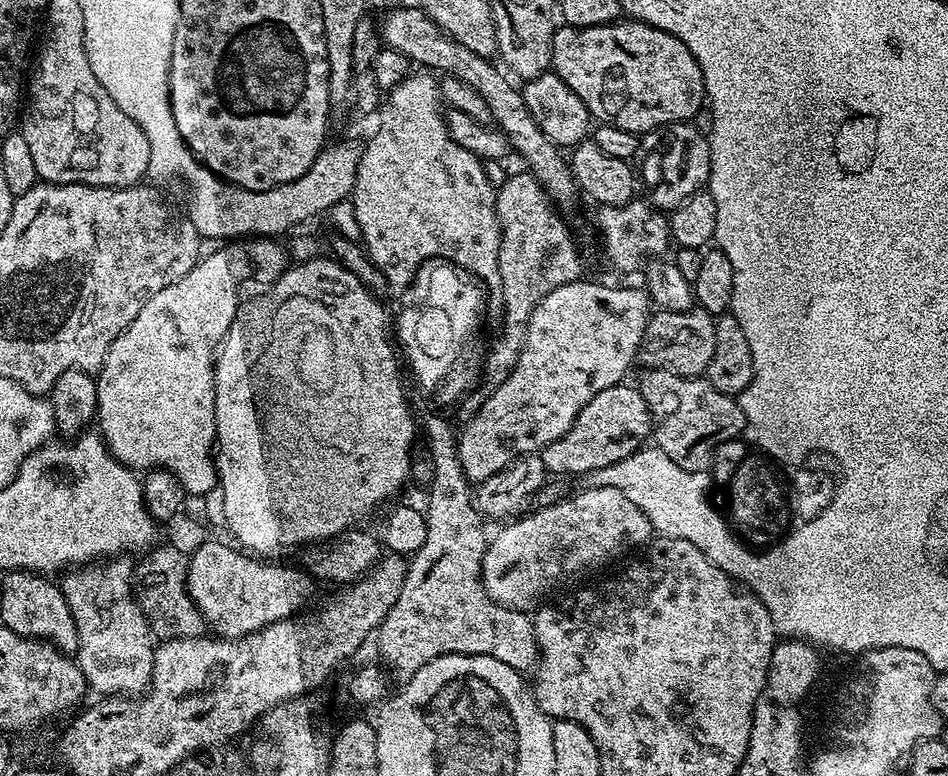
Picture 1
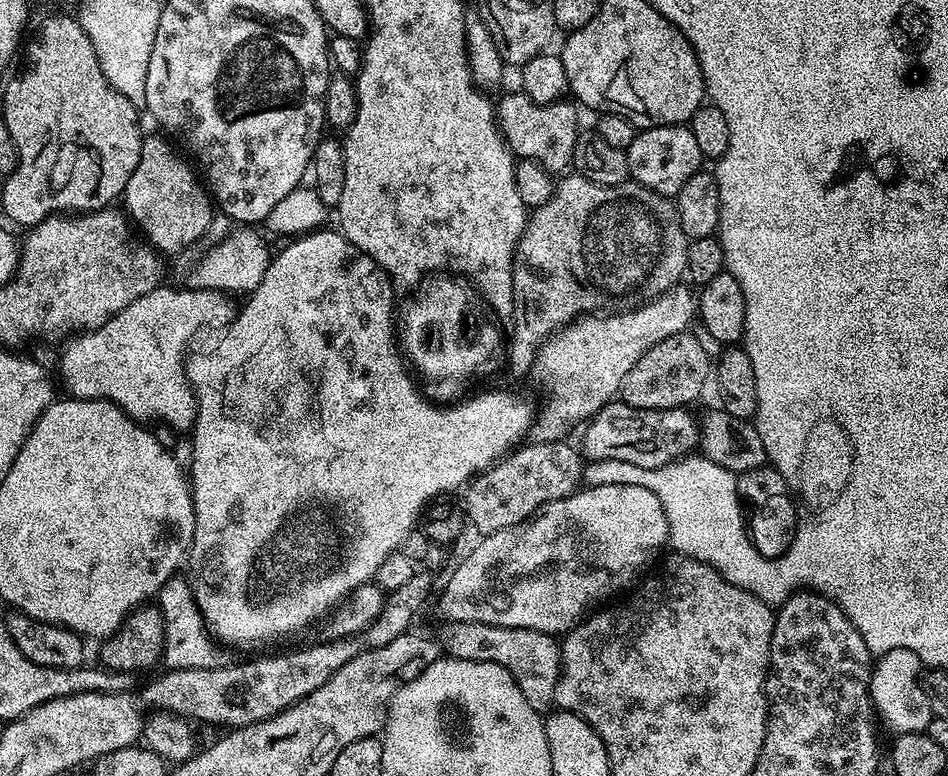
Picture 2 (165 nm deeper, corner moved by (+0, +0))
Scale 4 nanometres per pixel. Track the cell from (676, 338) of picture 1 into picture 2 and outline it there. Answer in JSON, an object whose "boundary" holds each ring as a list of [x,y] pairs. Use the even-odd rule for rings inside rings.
{"boundary":[[[691,331],[674,334],[674,338],[662,338],[662,342],[650,346],[650,350],[646,350],[646,354],[642,354],[642,358],[630,366],[630,374],[622,378],[618,396],[623,403],[635,408],[692,406],[703,394],[713,368],[713,361]]]}

